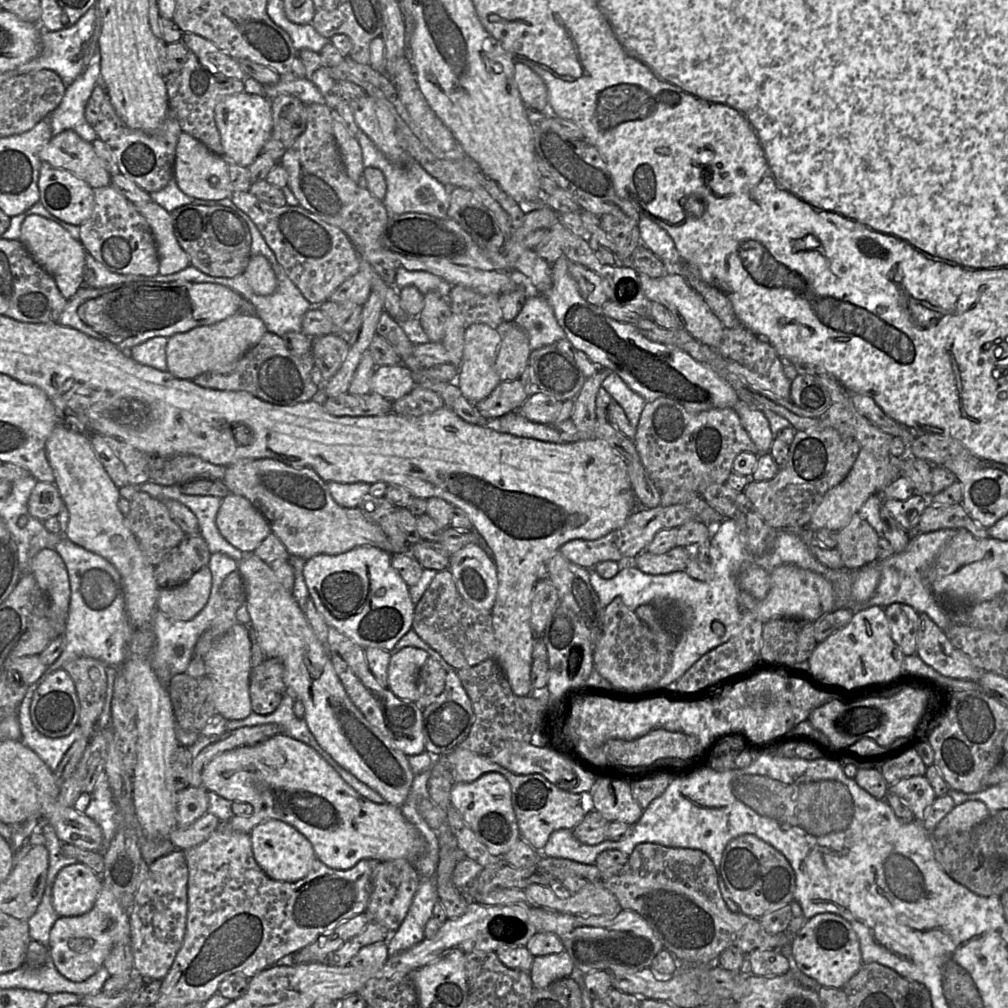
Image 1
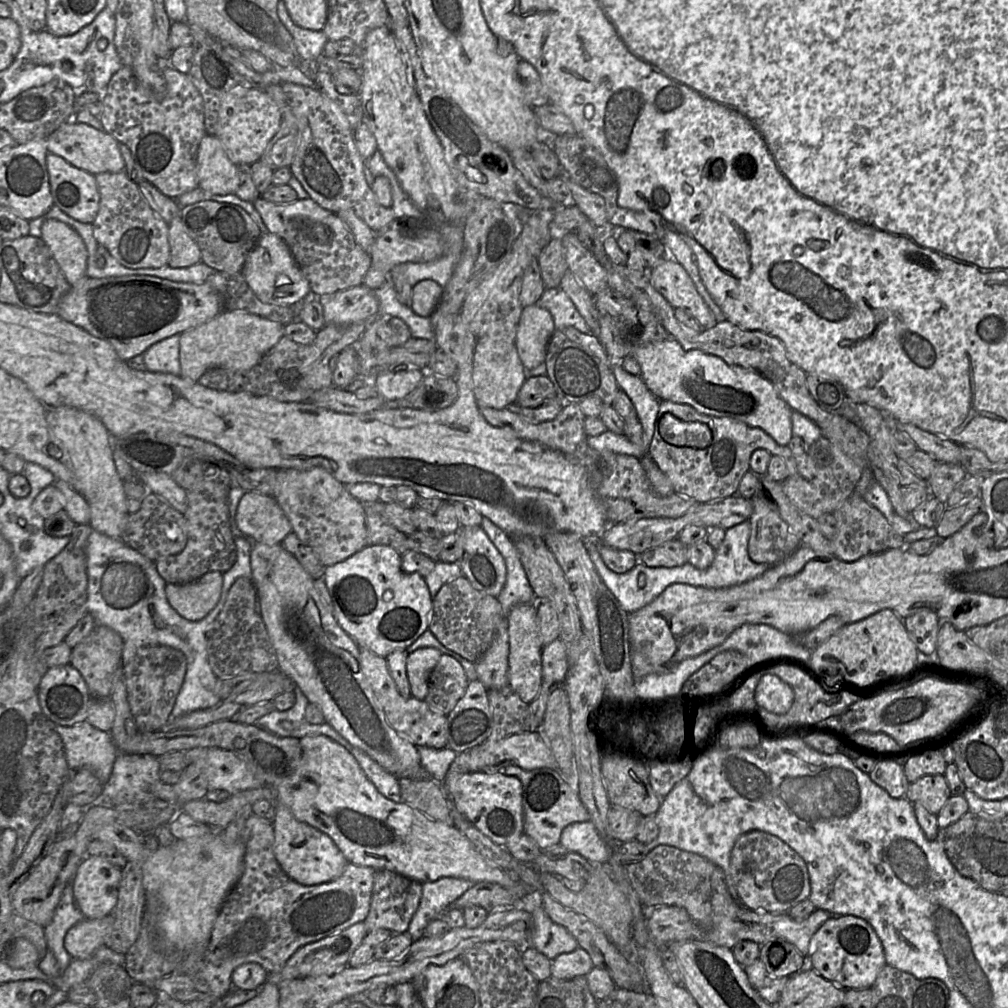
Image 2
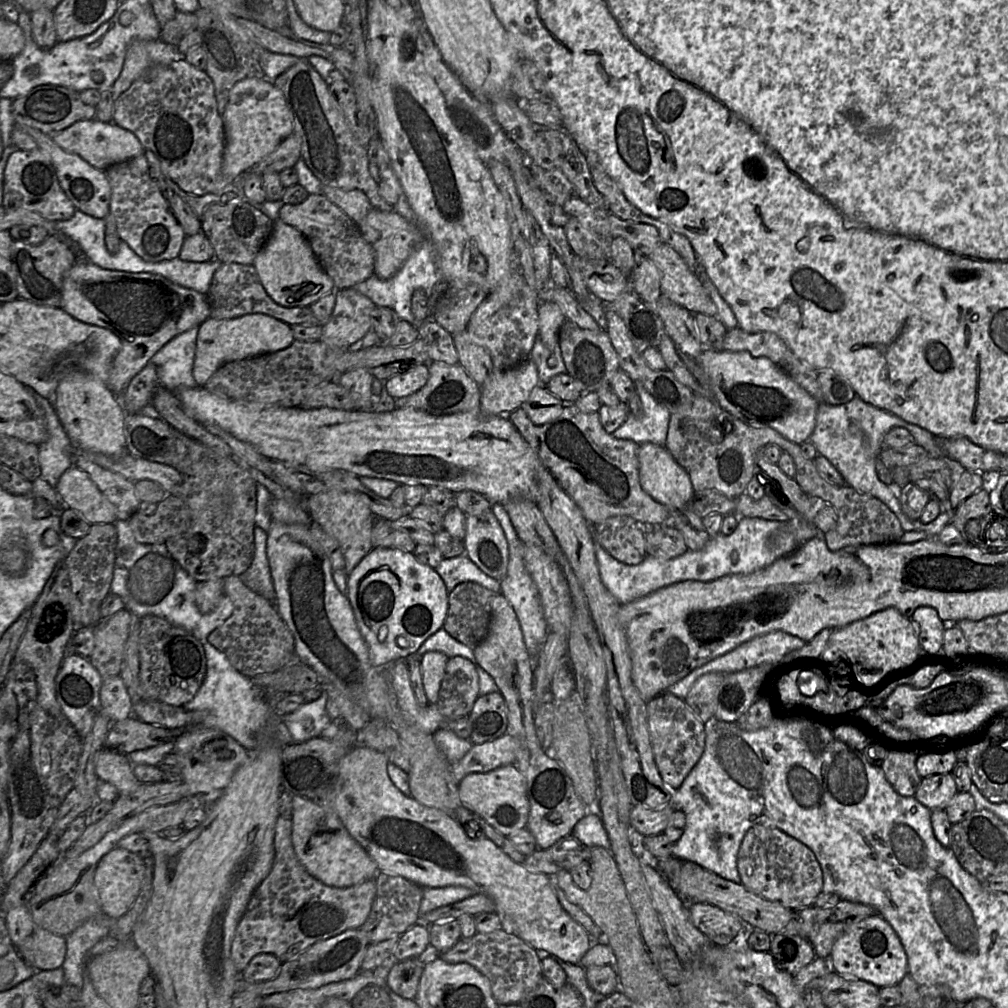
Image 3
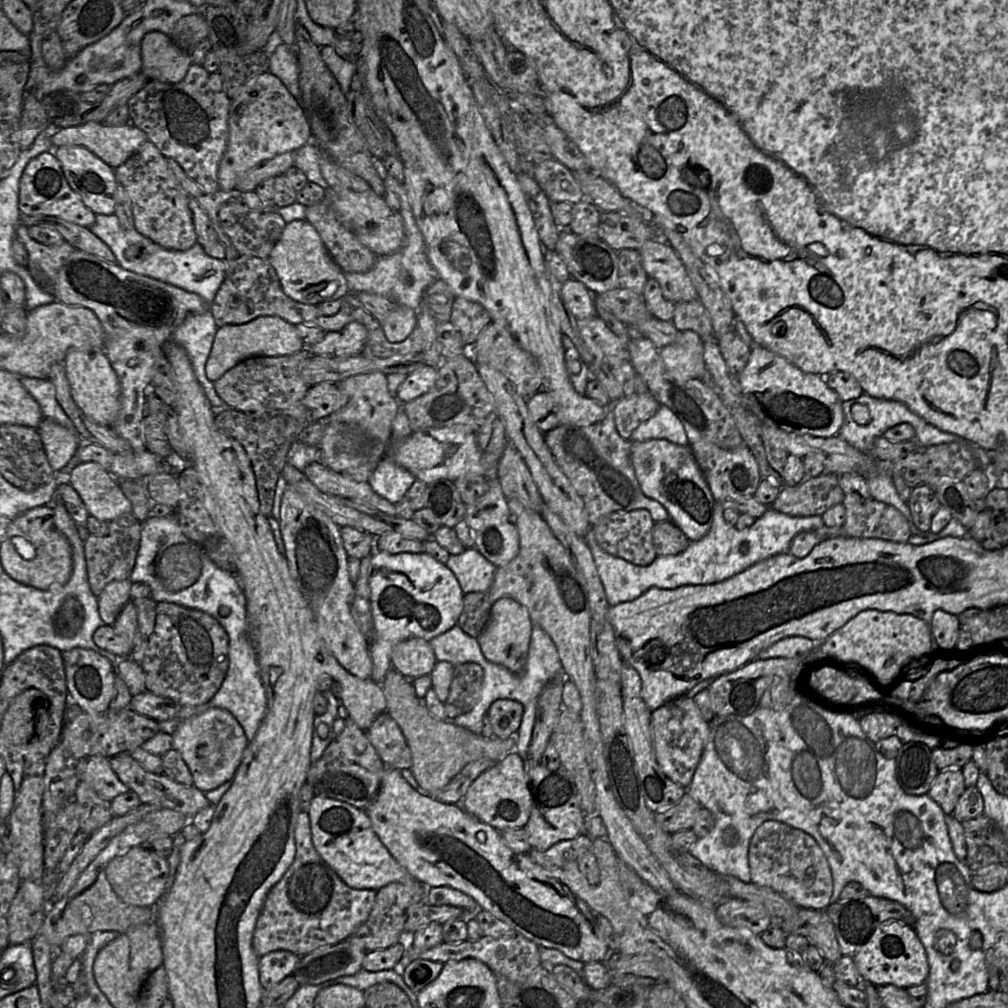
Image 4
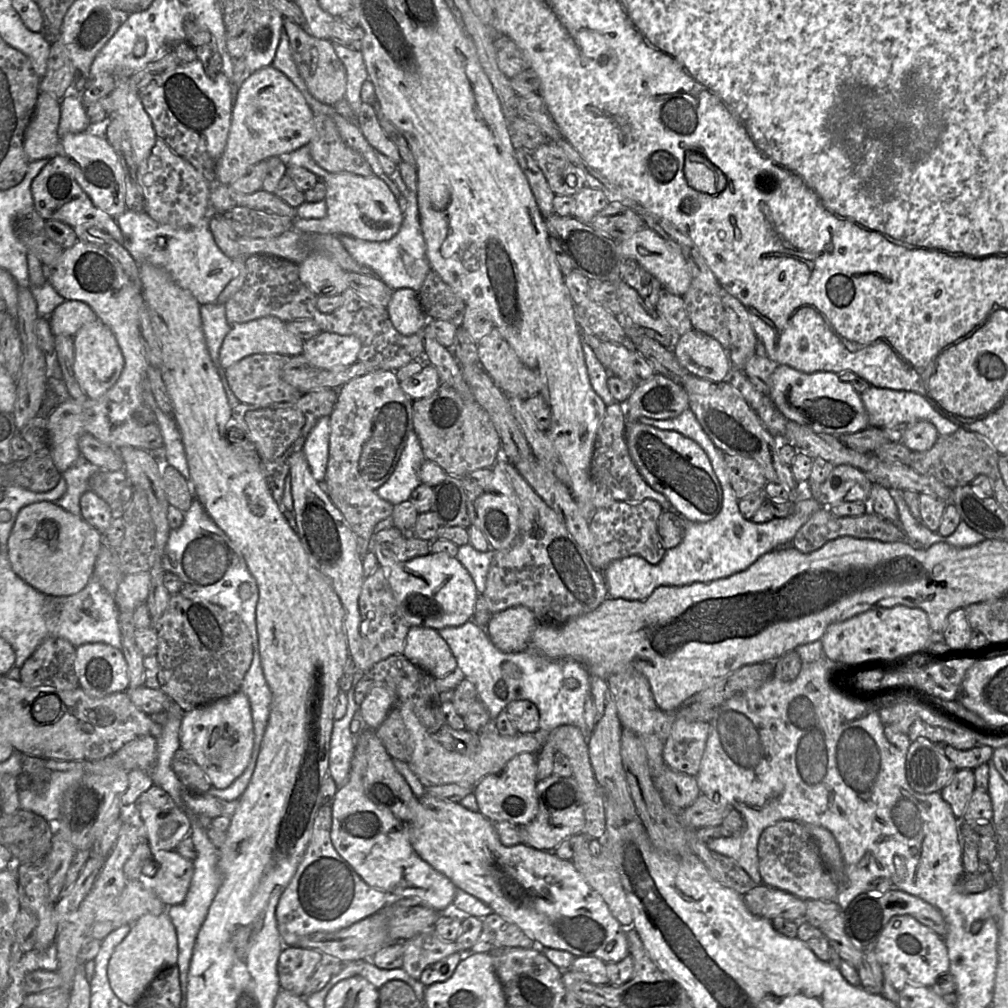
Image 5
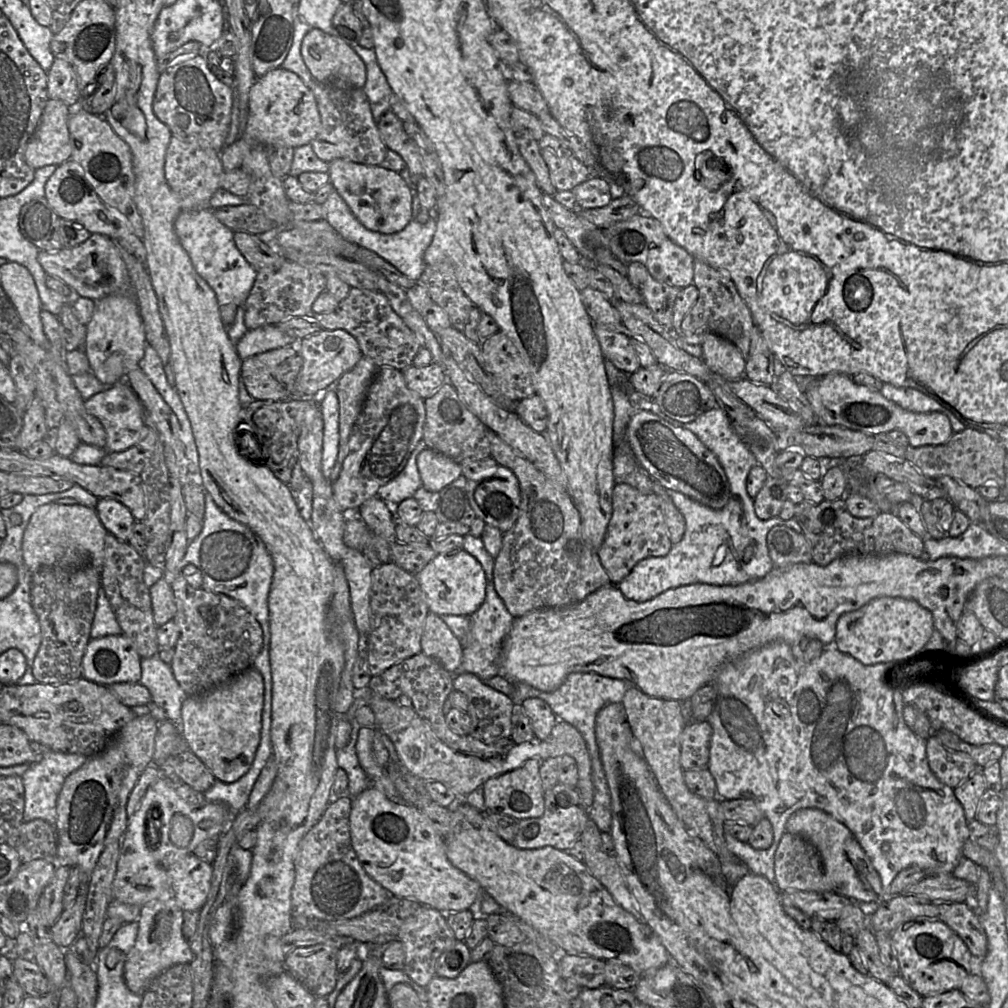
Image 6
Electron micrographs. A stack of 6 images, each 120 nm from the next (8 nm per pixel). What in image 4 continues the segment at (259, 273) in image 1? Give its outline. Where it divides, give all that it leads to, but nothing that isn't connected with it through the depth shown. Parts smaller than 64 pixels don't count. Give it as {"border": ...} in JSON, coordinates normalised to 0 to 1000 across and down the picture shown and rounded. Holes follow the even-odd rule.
{"border":[[[292,218],[284,224],[266,254],[281,290],[302,302],[339,297],[346,289],[342,271],[331,260],[313,227],[304,218]]]}

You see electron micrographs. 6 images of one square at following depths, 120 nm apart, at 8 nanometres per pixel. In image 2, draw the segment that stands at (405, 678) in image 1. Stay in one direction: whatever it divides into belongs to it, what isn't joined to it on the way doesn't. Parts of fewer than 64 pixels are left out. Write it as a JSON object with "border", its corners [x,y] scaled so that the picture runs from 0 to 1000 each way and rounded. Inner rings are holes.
{"border":[[[417,643],[404,652],[404,671],[409,691],[420,694],[425,688],[426,671],[439,650],[430,643]]]}

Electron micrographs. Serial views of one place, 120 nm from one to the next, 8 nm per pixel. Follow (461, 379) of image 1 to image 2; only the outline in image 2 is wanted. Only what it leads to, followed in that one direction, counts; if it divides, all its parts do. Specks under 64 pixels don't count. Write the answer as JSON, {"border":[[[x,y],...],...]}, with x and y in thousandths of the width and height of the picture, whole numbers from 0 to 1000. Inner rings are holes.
{"border":[[[478,333],[473,335],[468,359],[469,389],[476,404],[509,405],[513,392],[523,376],[509,338]]]}

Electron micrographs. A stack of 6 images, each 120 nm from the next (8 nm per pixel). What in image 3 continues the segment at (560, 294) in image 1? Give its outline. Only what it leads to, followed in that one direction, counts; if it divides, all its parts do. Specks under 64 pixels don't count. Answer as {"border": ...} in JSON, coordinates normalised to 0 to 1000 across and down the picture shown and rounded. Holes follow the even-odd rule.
{"border":[[[699,346],[691,355],[705,379],[705,391],[711,401],[749,425],[765,425],[789,440],[804,438],[810,421],[813,399],[794,384],[780,369],[760,354],[747,354],[743,349],[722,349]]]}

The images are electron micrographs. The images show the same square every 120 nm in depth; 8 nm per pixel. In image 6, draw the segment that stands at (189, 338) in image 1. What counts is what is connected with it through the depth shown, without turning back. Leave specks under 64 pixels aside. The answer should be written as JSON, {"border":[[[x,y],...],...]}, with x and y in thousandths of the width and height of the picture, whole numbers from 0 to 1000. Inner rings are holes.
{"border":[[[262,322],[246,327],[237,336],[233,344],[237,354],[242,358],[258,350],[295,340],[294,336],[282,330],[273,322]]]}

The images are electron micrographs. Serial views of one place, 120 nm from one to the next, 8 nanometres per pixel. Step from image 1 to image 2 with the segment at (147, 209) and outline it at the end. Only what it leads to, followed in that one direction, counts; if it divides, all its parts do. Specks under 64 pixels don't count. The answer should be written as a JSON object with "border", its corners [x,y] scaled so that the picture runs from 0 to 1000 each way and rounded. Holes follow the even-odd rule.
{"border":[[[179,211],[167,223],[169,254],[166,263],[171,266],[180,266],[199,260],[198,247],[185,230]]]}

